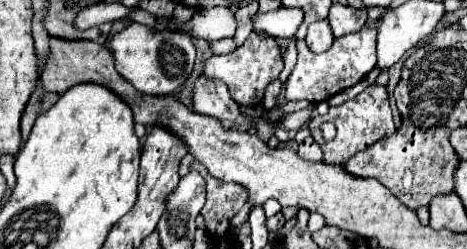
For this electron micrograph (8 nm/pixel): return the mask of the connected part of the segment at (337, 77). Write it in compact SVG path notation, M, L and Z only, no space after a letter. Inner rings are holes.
M377 24L375 28L365 26L359 34L349 34L347 38L335 38L333 46L323 54L311 52L303 40L297 40L297 66L291 72L289 80L285 82L283 96L287 100L323 102L329 100L333 94L361 82L375 68L377 62L375 34L377 34Z

